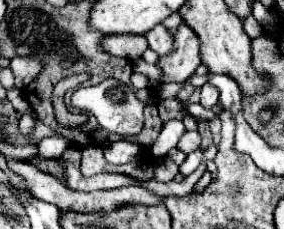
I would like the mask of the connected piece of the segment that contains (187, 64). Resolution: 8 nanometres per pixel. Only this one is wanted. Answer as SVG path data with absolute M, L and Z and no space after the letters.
M181 22L175 34L173 54L159 58L159 66L163 68L163 82L187 80L195 72L195 68L201 64L199 46L201 42L197 40L197 34L193 32L193 28Z

